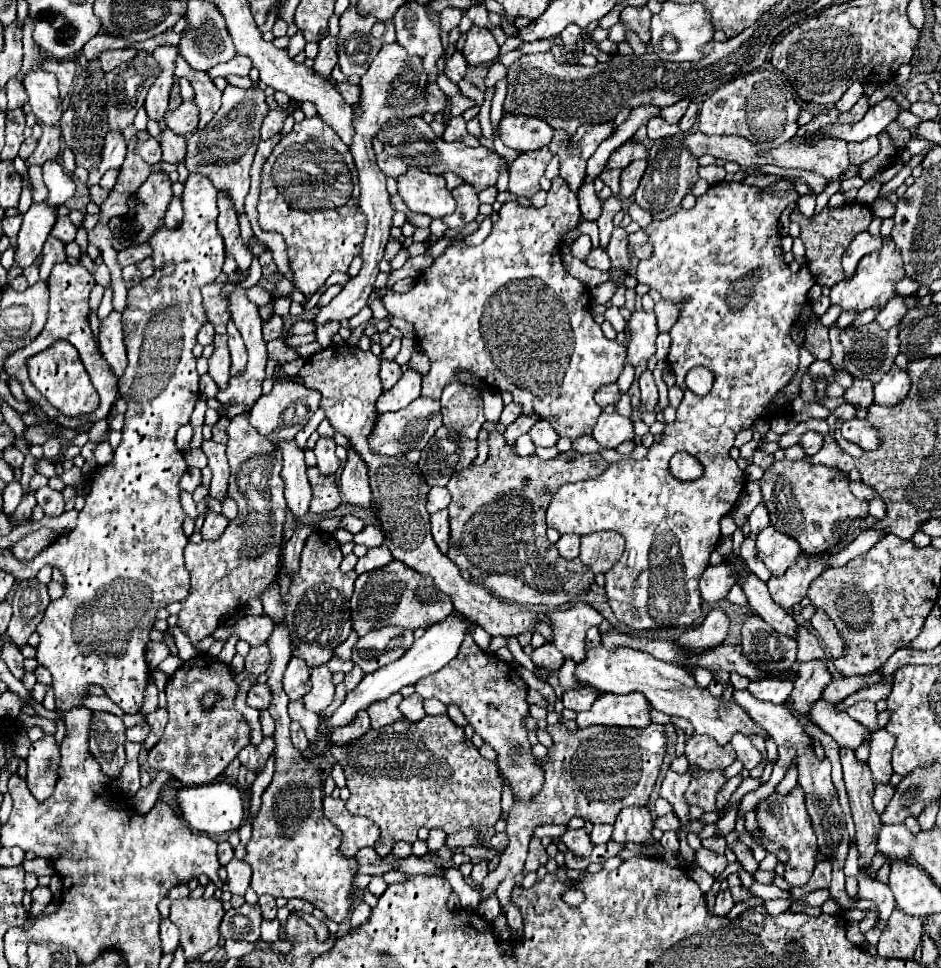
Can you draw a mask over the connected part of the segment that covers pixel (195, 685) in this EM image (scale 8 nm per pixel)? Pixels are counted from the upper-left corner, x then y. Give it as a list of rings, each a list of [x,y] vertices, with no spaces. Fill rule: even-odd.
[[[209,654],[195,656],[185,662],[167,682],[167,726],[161,740],[147,750],[147,762],[157,772],[175,776],[185,786],[209,784],[225,772],[237,752],[249,742],[249,726],[243,716],[233,708],[233,698],[239,684],[233,680],[231,670],[219,658]],[[205,692],[217,692],[219,700],[213,708],[205,708],[201,698]]]

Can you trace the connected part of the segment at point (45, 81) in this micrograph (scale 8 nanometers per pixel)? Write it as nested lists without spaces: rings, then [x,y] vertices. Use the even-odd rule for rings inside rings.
[[[41,68],[29,70],[23,74],[23,88],[29,96],[31,112],[45,124],[59,126],[59,118],[63,112],[57,80],[51,72],[45,72]]]

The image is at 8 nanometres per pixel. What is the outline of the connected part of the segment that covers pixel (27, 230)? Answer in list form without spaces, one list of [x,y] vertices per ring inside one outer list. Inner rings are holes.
[[[31,204],[27,214],[23,216],[23,224],[17,236],[17,250],[15,250],[15,264],[25,268],[31,264],[43,248],[43,242],[49,236],[49,230],[55,224],[55,208],[47,204]]]

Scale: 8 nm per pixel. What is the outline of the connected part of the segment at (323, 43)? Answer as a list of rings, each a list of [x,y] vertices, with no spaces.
[[[325,36],[323,40],[319,40],[319,54],[315,58],[313,64],[313,72],[321,78],[329,78],[333,66],[337,64],[337,54],[335,54],[335,36]]]

